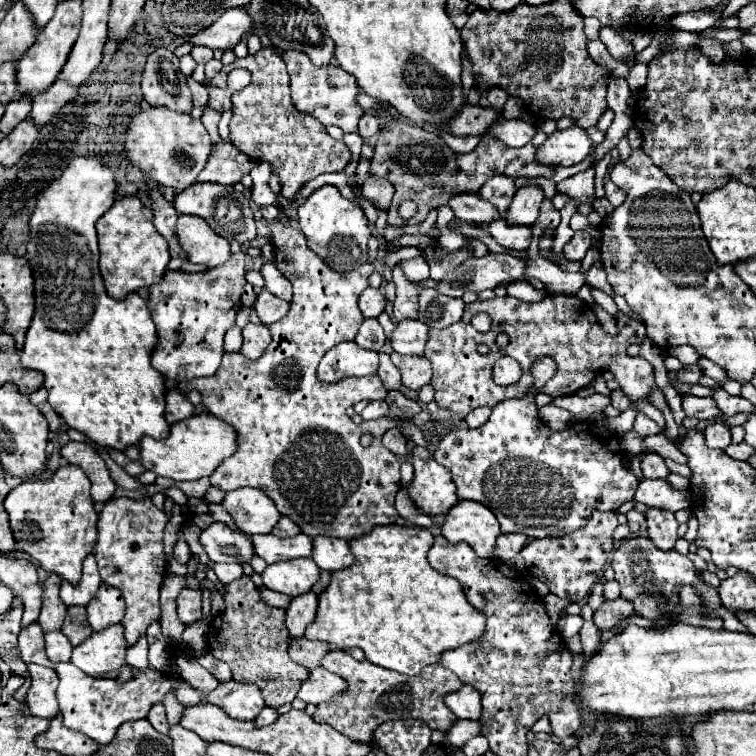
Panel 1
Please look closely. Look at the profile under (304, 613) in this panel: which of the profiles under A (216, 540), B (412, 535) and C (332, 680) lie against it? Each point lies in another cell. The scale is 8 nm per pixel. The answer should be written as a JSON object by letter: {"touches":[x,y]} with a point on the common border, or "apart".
{"A":"apart","B":{"touches":[314,616]},"C":"apart"}

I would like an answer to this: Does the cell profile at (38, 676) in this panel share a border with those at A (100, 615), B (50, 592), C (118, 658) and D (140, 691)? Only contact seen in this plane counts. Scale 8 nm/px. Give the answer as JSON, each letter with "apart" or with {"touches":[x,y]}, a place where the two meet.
{"A":"apart","B":"apart","C":"apart","D":{"touches":[56,689]}}

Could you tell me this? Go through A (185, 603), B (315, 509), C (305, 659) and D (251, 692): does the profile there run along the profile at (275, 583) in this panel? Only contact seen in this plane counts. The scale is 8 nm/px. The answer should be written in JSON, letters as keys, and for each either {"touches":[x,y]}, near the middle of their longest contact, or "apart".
{"A":"apart","B":"apart","C":"apart","D":"apart"}

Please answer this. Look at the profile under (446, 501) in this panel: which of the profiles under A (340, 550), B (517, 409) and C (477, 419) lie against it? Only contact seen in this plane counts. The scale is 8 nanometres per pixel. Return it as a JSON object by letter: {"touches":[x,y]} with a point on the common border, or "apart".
{"A":"apart","B":{"touches":[449,473]},"C":"apart"}

